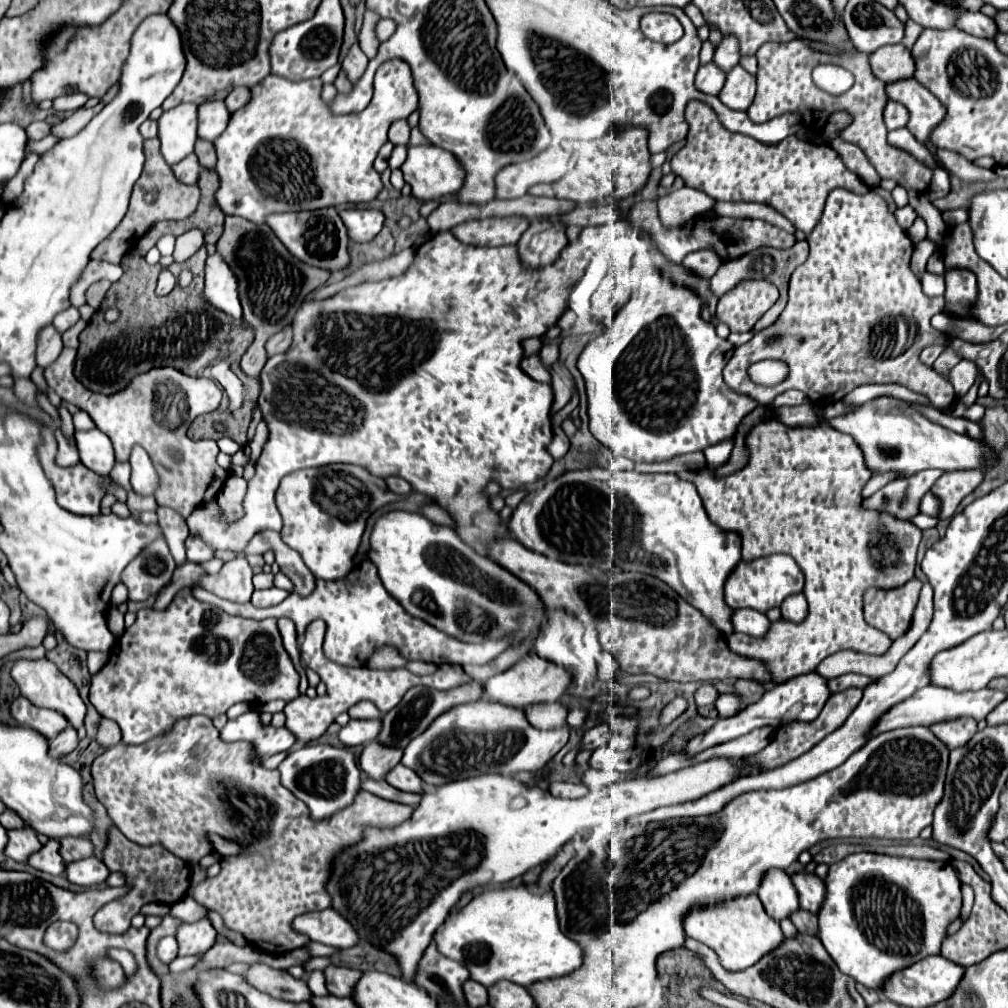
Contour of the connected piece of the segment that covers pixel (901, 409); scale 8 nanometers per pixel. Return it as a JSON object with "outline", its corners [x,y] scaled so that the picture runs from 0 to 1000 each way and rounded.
{"outline":[[[872,394],[860,398],[845,410],[821,416],[820,420],[850,438],[852,445],[856,445],[858,461],[864,471],[886,467],[892,475],[898,475],[912,467],[928,463],[936,467],[977,465],[989,457],[989,449],[983,447],[977,438],[945,430],[922,418],[908,404],[888,394]]]}

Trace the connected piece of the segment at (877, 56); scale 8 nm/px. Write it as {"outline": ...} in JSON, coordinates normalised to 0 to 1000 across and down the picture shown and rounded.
{"outline":[[[894,43],[878,45],[870,51],[866,51],[862,55],[862,64],[866,68],[866,74],[870,74],[878,82],[900,78],[900,76],[906,76],[906,72],[908,72],[906,55]]]}

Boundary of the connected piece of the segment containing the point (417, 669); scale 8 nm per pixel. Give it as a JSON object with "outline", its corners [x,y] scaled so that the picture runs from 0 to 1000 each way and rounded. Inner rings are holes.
{"outline":[[[406,656],[406,658],[404,658],[404,664],[406,664],[408,668],[412,668],[412,670],[428,670],[428,668],[434,664],[434,660],[430,660],[430,658],[420,658],[420,656]]]}

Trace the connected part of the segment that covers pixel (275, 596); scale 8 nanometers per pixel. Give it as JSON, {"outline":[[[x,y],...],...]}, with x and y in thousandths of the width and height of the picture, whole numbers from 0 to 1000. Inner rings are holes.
{"outline":[[[267,582],[267,584],[253,586],[251,592],[249,592],[249,598],[253,602],[269,602],[269,600],[279,598],[285,590],[287,590],[287,586],[281,586],[281,584],[275,584],[275,582]]]}

